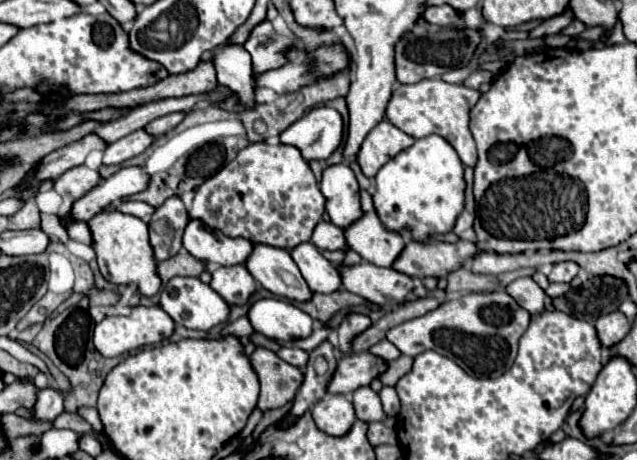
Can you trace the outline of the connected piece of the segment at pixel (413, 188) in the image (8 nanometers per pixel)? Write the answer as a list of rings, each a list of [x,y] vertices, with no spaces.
[[[439,135],[417,139],[413,147],[401,151],[381,167],[375,177],[377,191],[373,195],[379,219],[391,231],[411,235],[417,241],[429,241],[431,233],[447,233],[453,229],[453,219],[461,213],[465,203],[463,163],[455,149]]]

